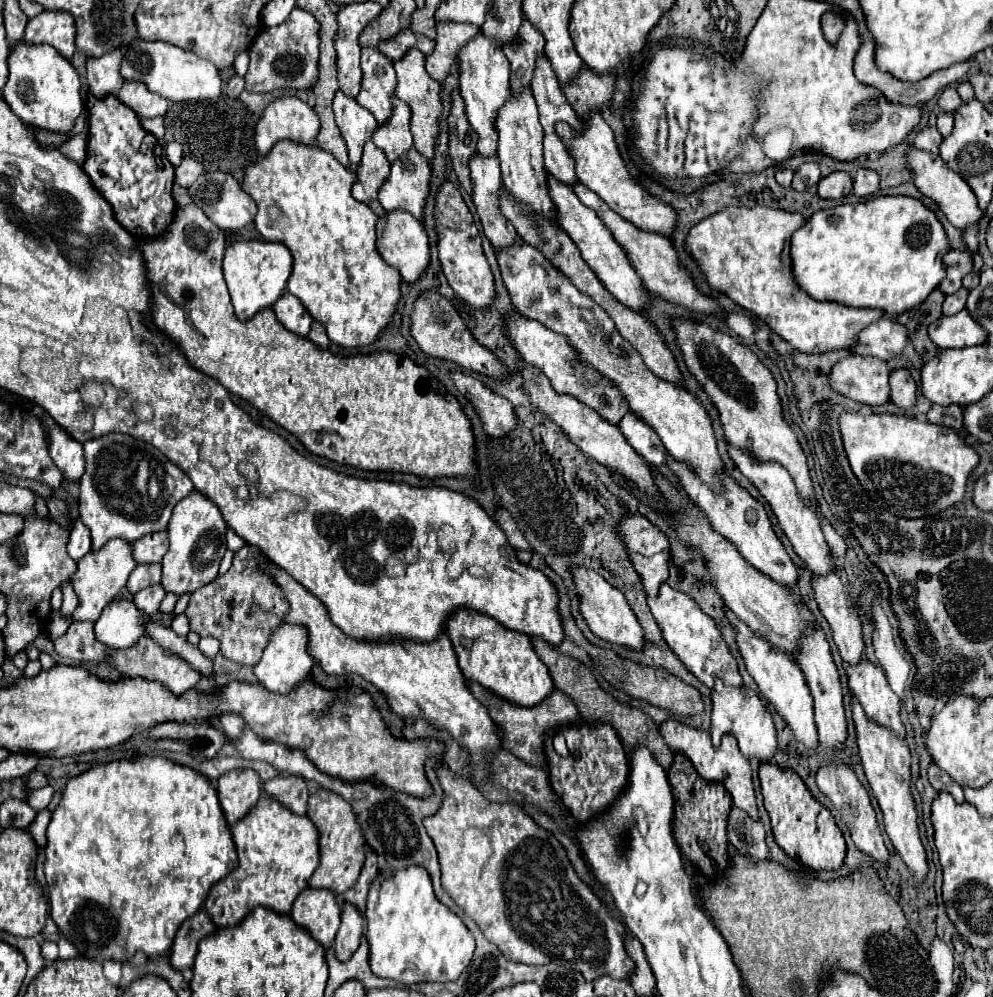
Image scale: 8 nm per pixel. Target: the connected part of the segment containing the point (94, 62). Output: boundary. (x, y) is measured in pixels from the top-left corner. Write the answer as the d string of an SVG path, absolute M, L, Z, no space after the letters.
M111 51L103 57L91 59L87 57L87 83L93 95L117 95L123 79L119 77L119 51Z

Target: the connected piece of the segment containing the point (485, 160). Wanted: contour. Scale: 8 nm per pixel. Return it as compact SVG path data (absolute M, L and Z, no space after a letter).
M477 153L469 161L469 171L471 171L471 183L473 183L473 203L487 239L495 247L521 241L515 227L505 219L505 215L499 209L501 169L499 169L497 155L483 157Z

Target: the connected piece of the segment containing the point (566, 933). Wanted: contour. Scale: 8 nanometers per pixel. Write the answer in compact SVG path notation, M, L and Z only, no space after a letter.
M437 765L435 773L445 797L439 811L425 817L423 825L439 853L443 889L477 921L483 935L517 963L547 965L553 961L579 971L587 981L595 981L603 975L629 979L635 971L635 963L625 951L625 925L613 919L591 887L577 877L555 835L539 827L515 803L489 803L467 779L459 777L449 767Z

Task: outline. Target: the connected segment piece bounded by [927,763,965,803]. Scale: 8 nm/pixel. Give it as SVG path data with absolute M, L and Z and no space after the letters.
M933 763L929 765L929 769L927 769L927 777L929 777L929 783L937 789L937 791L947 791L947 793L951 793L953 797L955 797L955 801L965 801L963 799L963 787L957 783L957 781L953 781L943 769L939 769L939 767L935 767Z

